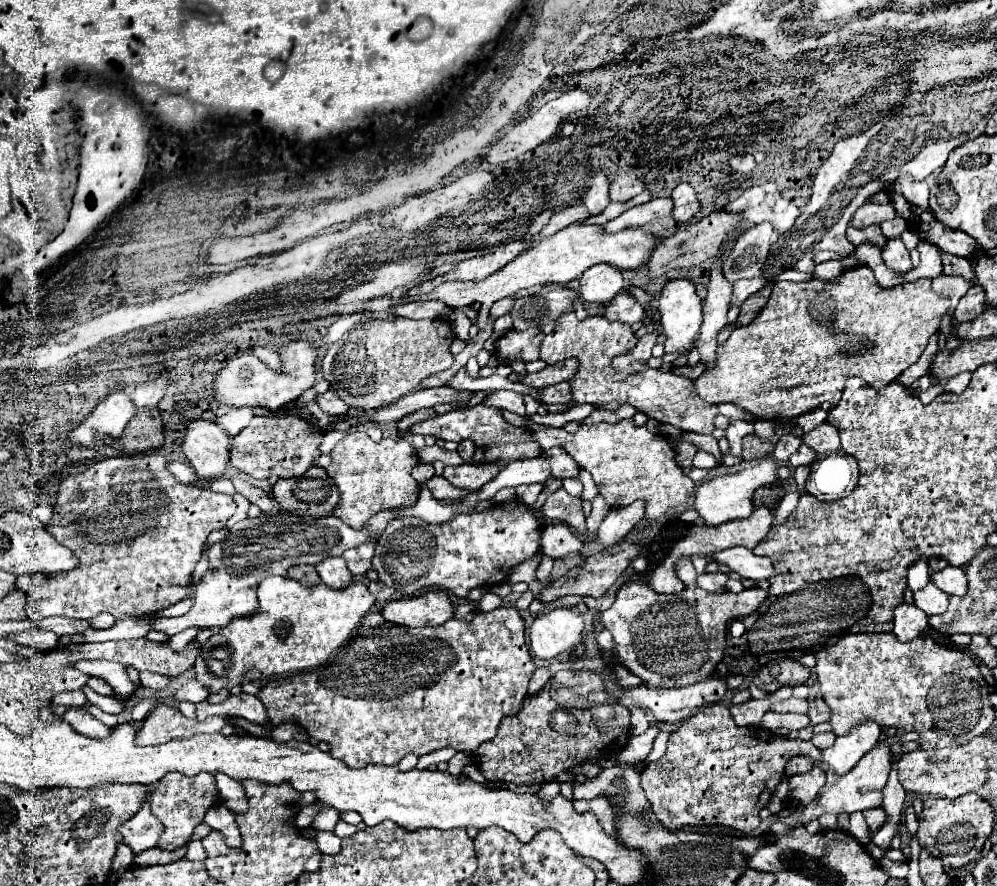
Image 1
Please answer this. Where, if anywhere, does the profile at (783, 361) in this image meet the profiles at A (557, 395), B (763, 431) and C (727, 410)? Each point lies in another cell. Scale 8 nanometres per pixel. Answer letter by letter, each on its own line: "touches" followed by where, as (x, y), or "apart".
A: apart
B: touches (767, 420)
C: touches (733, 404)

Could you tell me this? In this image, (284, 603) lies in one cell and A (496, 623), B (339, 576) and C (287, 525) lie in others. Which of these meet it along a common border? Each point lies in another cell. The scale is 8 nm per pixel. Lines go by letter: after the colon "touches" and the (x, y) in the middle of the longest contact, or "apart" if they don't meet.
A: touches (297, 674)
B: touches (334, 588)
C: touches (257, 598)

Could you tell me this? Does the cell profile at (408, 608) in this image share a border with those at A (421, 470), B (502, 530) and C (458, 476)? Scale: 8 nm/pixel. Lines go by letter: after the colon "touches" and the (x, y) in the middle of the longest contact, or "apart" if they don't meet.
A: apart
B: touches (427, 591)
C: apart

